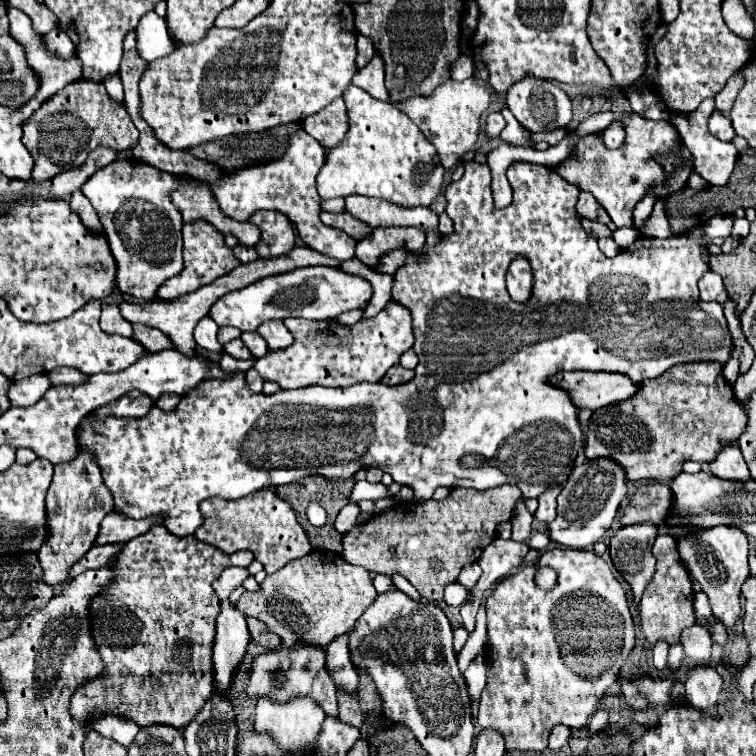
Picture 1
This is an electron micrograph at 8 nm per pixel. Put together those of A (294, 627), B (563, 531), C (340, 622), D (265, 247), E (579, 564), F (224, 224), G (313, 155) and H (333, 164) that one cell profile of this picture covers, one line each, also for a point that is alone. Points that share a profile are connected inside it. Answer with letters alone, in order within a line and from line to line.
A C
B
D
E
F
G
H

